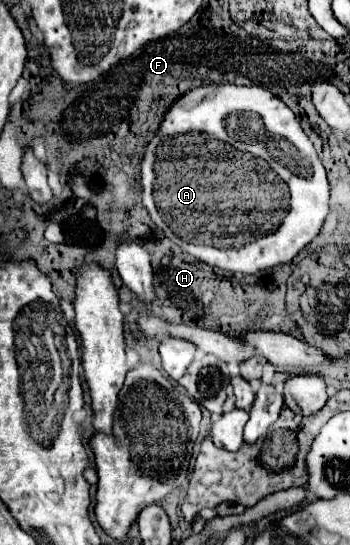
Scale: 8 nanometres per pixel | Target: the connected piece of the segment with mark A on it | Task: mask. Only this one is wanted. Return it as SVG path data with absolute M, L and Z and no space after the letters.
M203 86L203 88L195 88L189 90L187 94L183 94L163 116L161 128L157 132L157 136L149 142L145 158L141 162L141 186L143 186L143 206L149 210L153 222L165 232L165 236L169 236L177 246L181 246L183 250L187 250L191 256L195 256L197 260L229 270L229 272L243 272L243 274L253 274L259 270L269 270L277 264L285 264L291 262L323 228L323 222L329 214L329 182L327 182L327 174L325 168L321 164L321 160L317 158L317 152L311 144L311 140L307 138L307 134L303 132L301 124L297 122L295 114L291 112L291 108L287 108L287 104L277 98L275 94L271 94L265 88L259 86Z

